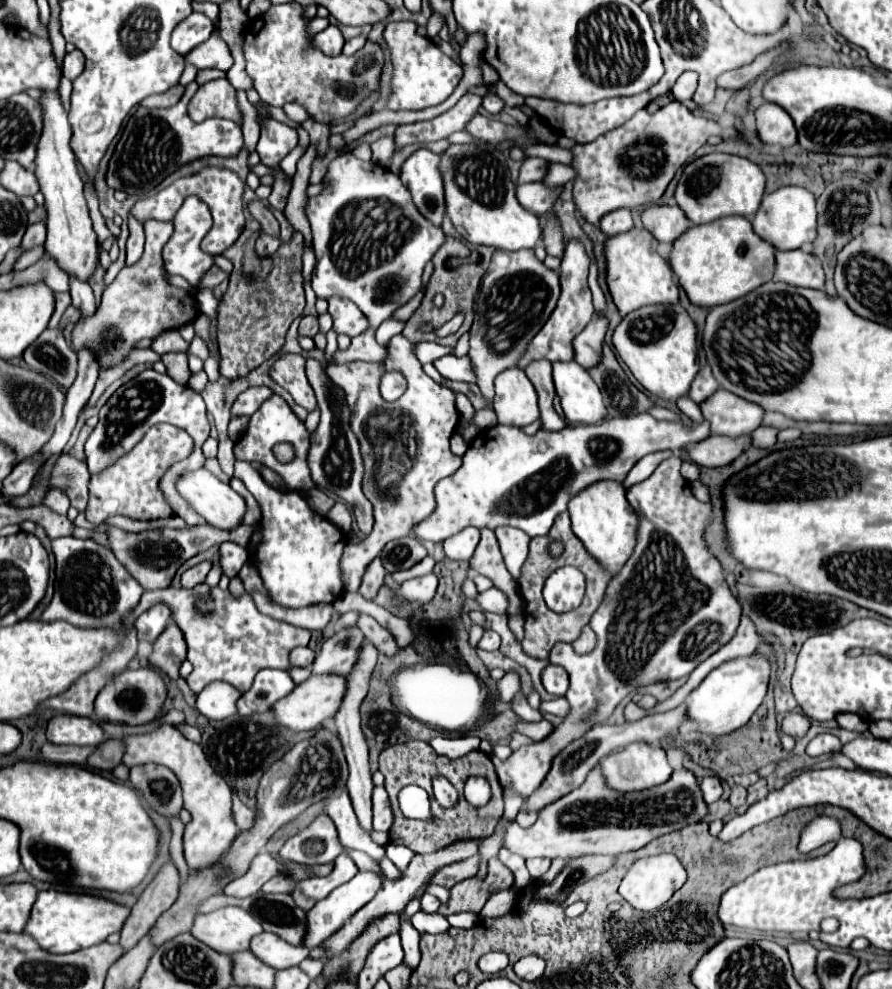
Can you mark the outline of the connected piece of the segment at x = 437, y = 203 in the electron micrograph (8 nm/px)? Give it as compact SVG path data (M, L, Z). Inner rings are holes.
M417 149L399 173L403 185L411 191L419 213L435 225L441 225L445 215L443 181L439 175L439 155L429 149Z

